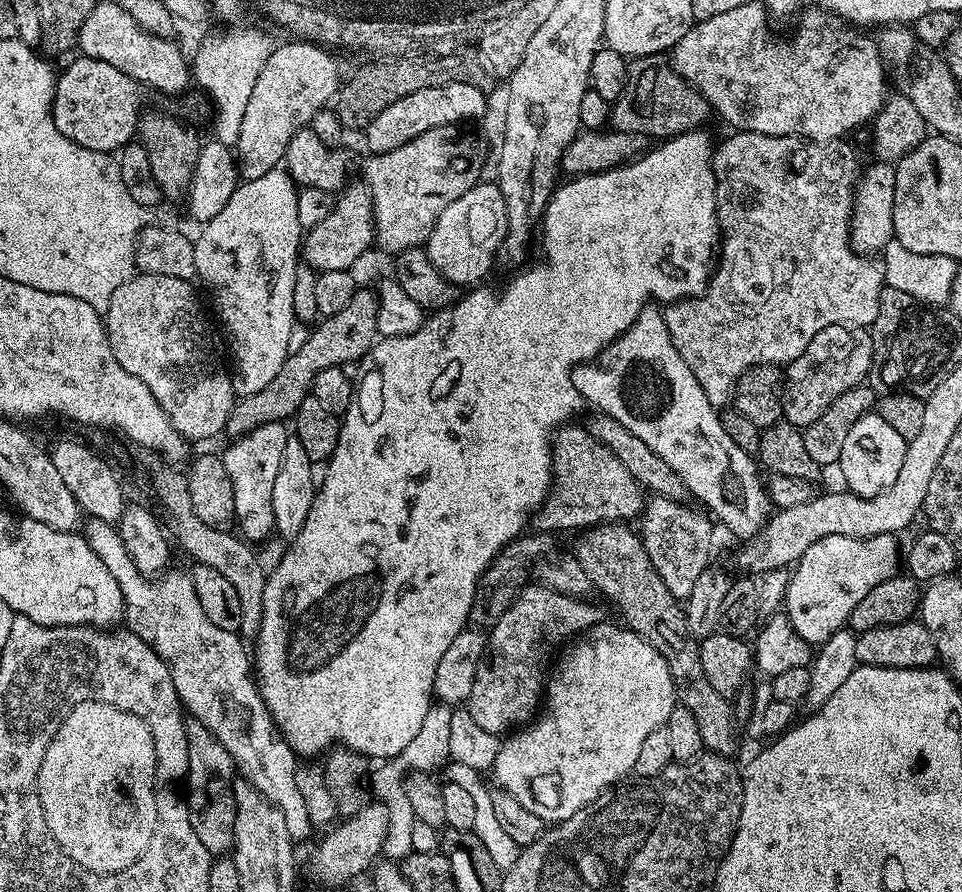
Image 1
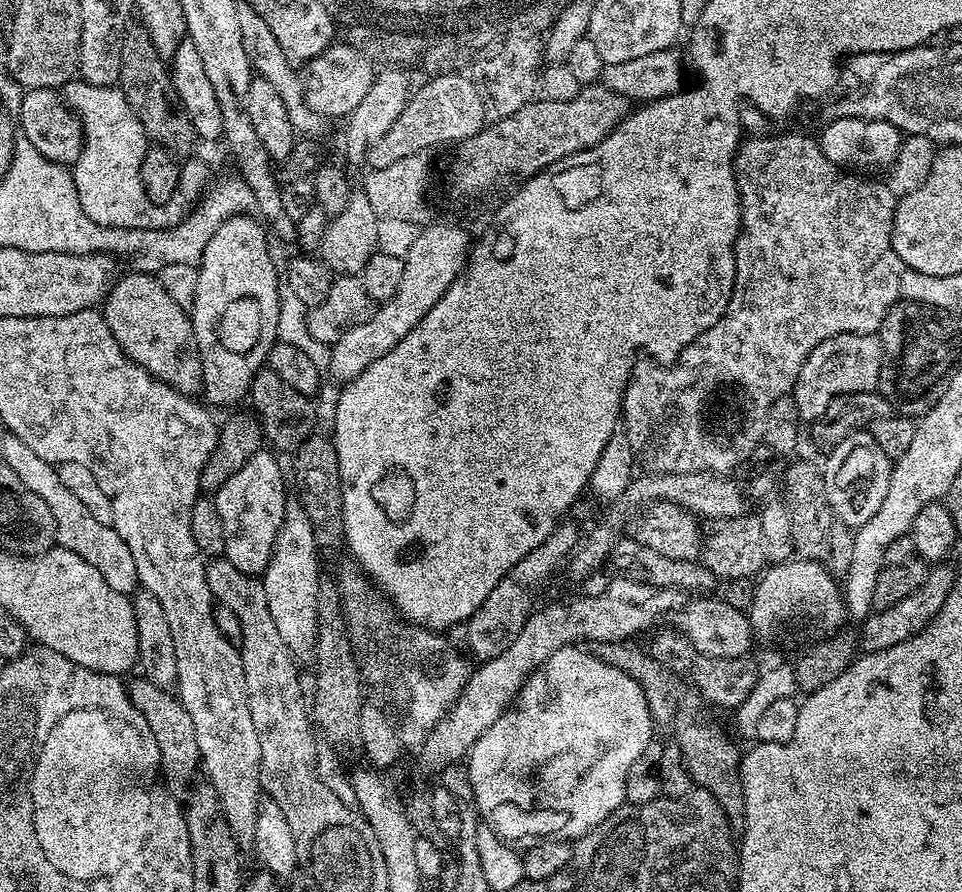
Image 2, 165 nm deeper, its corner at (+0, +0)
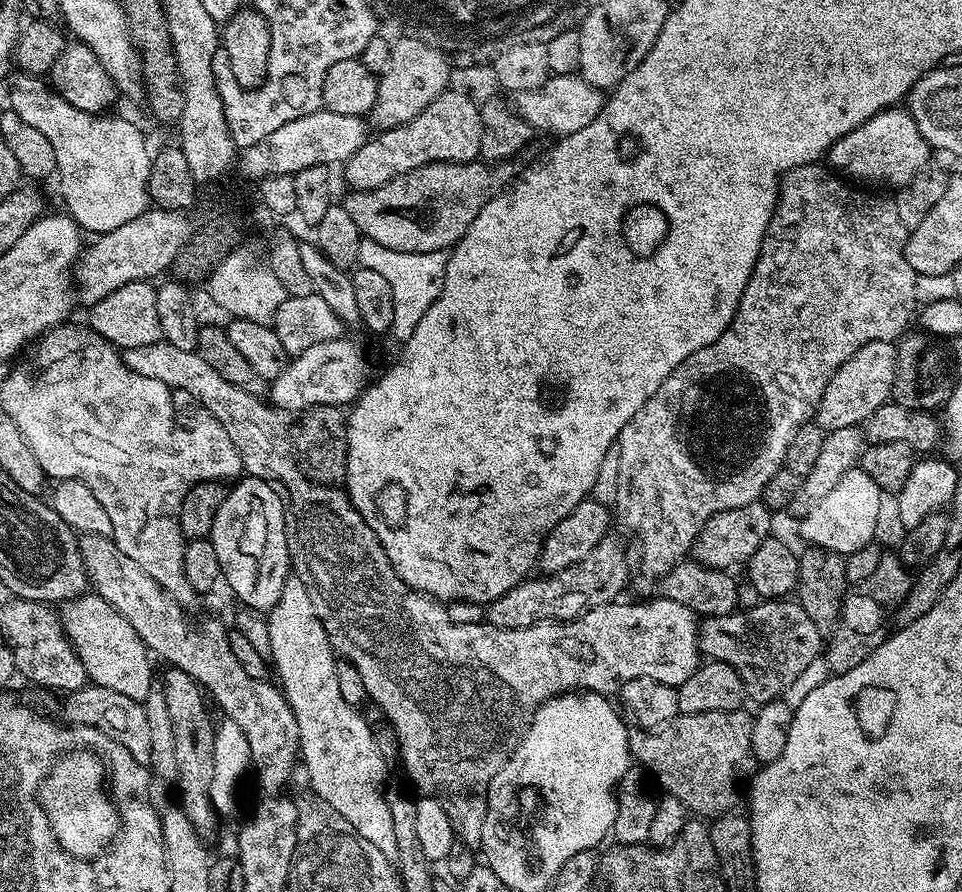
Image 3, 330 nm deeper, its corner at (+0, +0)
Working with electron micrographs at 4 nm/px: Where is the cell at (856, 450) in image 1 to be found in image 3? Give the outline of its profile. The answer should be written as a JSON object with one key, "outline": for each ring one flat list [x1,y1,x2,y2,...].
{"outline":[[854,467,842,476,826,497,809,508,807,515,801,517,800,534,808,541,806,543,824,551,843,556,853,553,875,539,882,499,883,493,874,480,862,468]]}

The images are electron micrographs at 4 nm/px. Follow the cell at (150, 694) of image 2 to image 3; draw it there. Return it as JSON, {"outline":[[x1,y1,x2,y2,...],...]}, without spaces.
{"outline":[[89,683,76,692,63,697,64,716,69,725,95,728,108,740,113,740,124,748,125,753,137,764,150,762,150,725,146,723,146,710,141,701,126,698,118,690,106,690,106,686]]}

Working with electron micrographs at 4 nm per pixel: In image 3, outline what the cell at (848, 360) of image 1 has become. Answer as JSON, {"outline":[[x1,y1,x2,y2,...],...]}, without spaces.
{"outline":[[890,340,866,342,852,357,830,378,822,394,822,402,816,407,814,423,825,433,843,428,855,428,863,425,878,410,878,406,892,400,892,387,896,381,897,345]]}

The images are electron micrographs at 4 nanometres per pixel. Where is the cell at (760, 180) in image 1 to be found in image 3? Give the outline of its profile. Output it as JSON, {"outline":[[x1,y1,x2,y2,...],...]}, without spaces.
{"outline":[[820,162,792,168,782,177,780,197,776,199,776,212,772,215,756,265,753,266,750,278,746,282,746,290,742,294,740,305,730,326,717,340,710,342,710,346,690,354,686,362,679,364,674,374,670,374,670,378,666,378,666,382,658,386,658,390,648,399,646,406,642,406,642,410,638,410,638,414,634,414,634,418,630,418,630,422,626,422,626,426,621,430,618,441,620,450,618,494,614,516,618,524,620,520,621,526,630,535,636,536,636,544,640,547,640,572,646,579,659,581,667,576,675,565,681,563,691,553,692,544,704,528,704,523,714,514,757,503,763,497,764,488,770,482,770,478,774,478,774,474,778,474,784,468,786,450,790,450,790,442,794,442,798,430,815,417,816,407,822,402,822,394,830,378,834,378,838,366,842,366,842,362,846,362,862,346,866,346,866,342,899,341,909,327,907,324,911,320,913,323,914,313,918,308,915,296,917,274,910,266,910,262,906,262,904,253,904,243,908,240,910,229,902,226,902,218,898,218,896,205,889,197,888,200,884,197,887,195,851,186,856,187,845,182,835,171,829,170]]}

